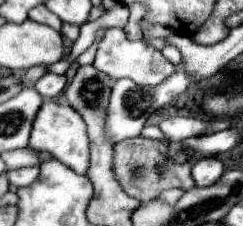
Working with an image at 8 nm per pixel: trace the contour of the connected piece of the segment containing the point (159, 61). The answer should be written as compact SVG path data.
M109 28L105 30L103 38L97 44L97 54L95 54L95 62L93 66L97 70L107 72L113 80L119 78L131 78L133 82L139 82L143 86L155 86L161 84L165 78L169 78L175 72L175 64L171 64L161 50L145 44L143 40L127 40L125 32L121 28Z

